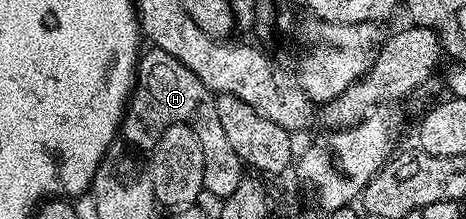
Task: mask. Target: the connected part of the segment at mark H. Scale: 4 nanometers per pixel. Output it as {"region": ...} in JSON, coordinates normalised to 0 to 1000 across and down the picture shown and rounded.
{"region":[[[330,210],[318,224],[300,251],[290,320],[290,397],[264,516],[262,635],[273,635],[290,676],[324,685],[354,594],[373,566],[395,566],[423,612],[438,685],[436,872],[485,904],[509,868],[509,831],[526,799],[526,753],[509,685],[491,667],[491,630],[466,521],[464,425],[451,420],[440,374],[431,374],[397,283],[371,265],[371,247],[354,247],[354,228]]]}

